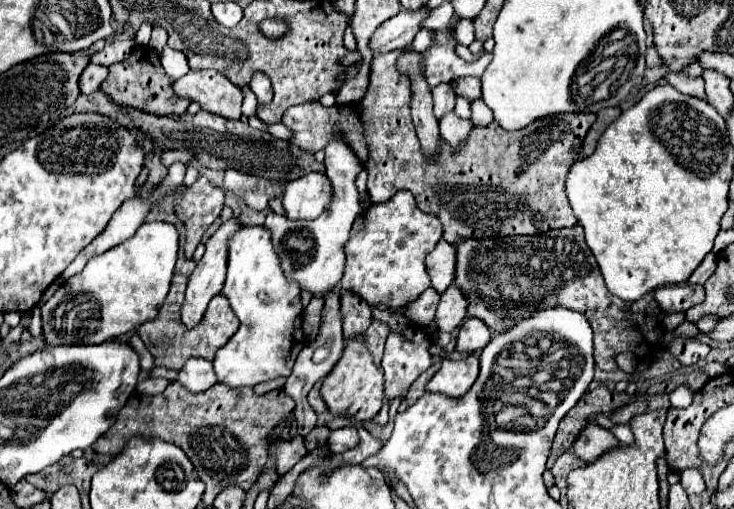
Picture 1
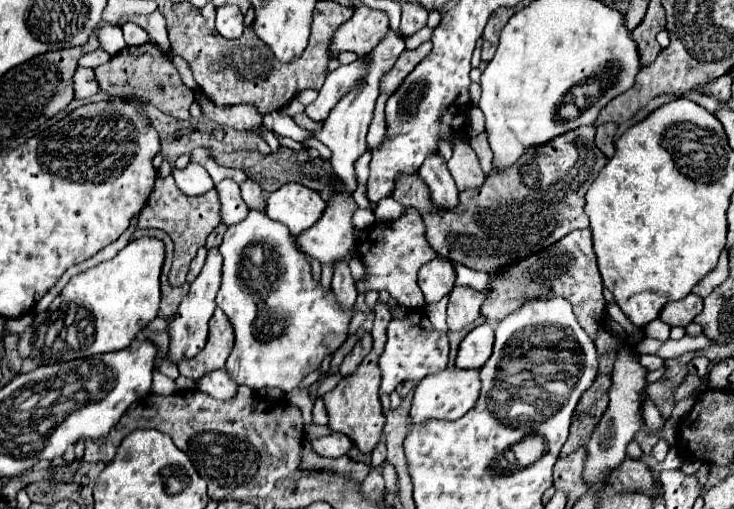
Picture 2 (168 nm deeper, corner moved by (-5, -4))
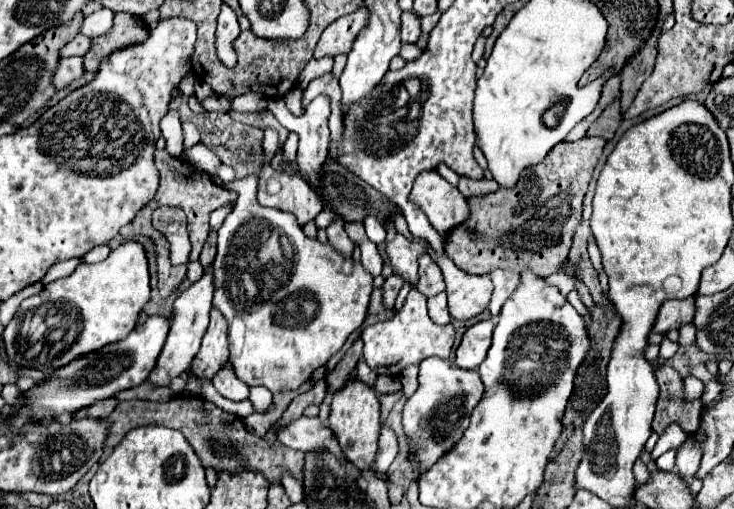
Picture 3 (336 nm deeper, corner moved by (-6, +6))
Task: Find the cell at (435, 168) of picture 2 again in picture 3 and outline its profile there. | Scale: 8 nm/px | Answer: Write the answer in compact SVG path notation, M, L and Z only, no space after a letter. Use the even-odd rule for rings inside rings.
M438 171L420 173L414 181L408 199L426 213L426 217L442 235L442 239L446 237L448 229L468 217L466 197L454 185L450 185Z

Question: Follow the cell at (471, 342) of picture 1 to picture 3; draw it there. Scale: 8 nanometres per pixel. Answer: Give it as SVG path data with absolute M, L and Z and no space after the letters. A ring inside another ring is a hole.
M490 319L472 325L464 333L462 343L456 349L456 361L454 363L462 369L478 369L478 365L486 357L486 351L490 349L492 329L494 329L494 323Z

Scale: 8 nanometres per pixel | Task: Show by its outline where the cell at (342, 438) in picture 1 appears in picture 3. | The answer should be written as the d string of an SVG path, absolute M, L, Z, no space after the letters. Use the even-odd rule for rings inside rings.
M300 417L298 421L288 423L278 431L278 439L292 449L312 453L312 451L326 451L326 439L334 437L330 427L324 427L318 417L308 419Z

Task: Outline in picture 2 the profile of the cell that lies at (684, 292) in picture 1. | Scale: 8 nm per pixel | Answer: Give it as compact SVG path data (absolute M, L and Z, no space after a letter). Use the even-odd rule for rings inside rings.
M687 295L685 299L681 301L673 301L673 303L667 303L659 315L659 319L671 327L675 325L681 325L681 327L687 327L695 315L699 315L699 311L703 309L703 299L697 297L697 295Z

